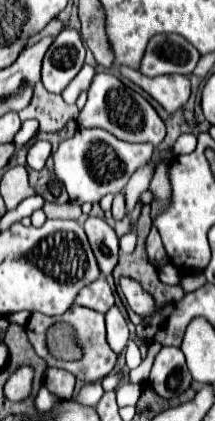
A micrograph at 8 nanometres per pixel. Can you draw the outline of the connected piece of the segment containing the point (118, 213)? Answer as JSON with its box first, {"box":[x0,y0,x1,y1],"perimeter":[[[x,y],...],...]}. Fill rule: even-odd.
{"box":[112,192,126,220],"perimeter":[[[124,192],[114,196],[114,204],[112,204],[112,214],[114,220],[122,220],[126,216],[126,206],[124,206]]]}

